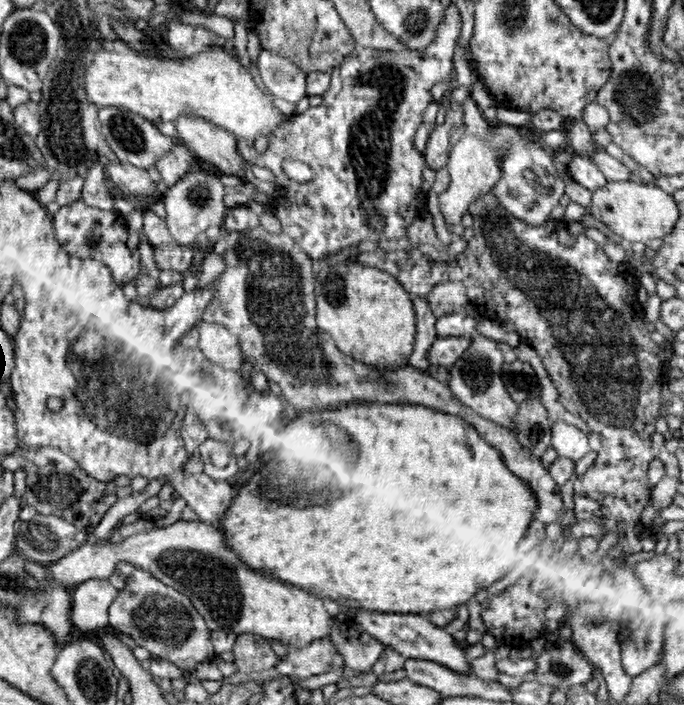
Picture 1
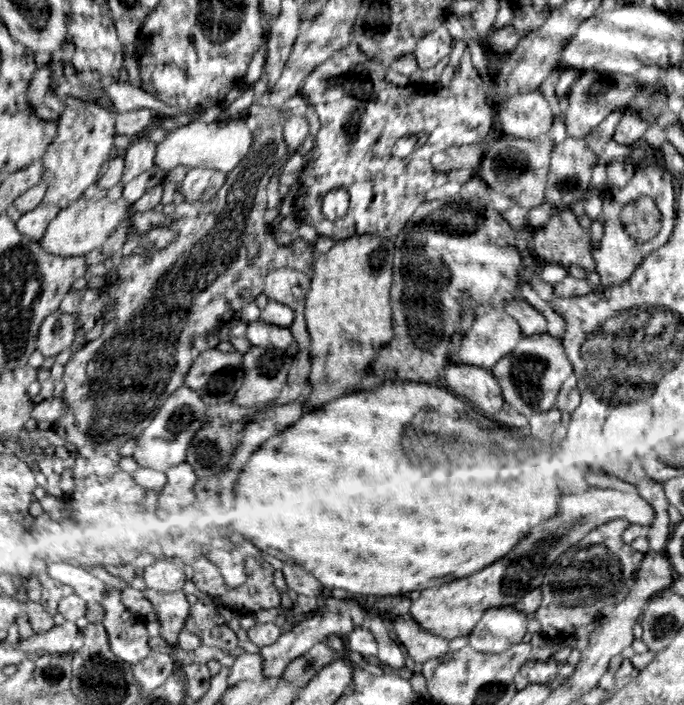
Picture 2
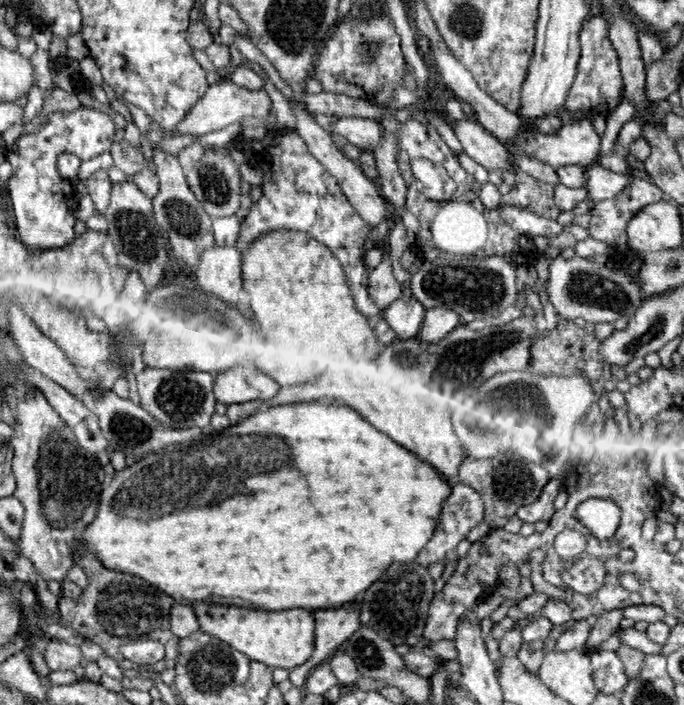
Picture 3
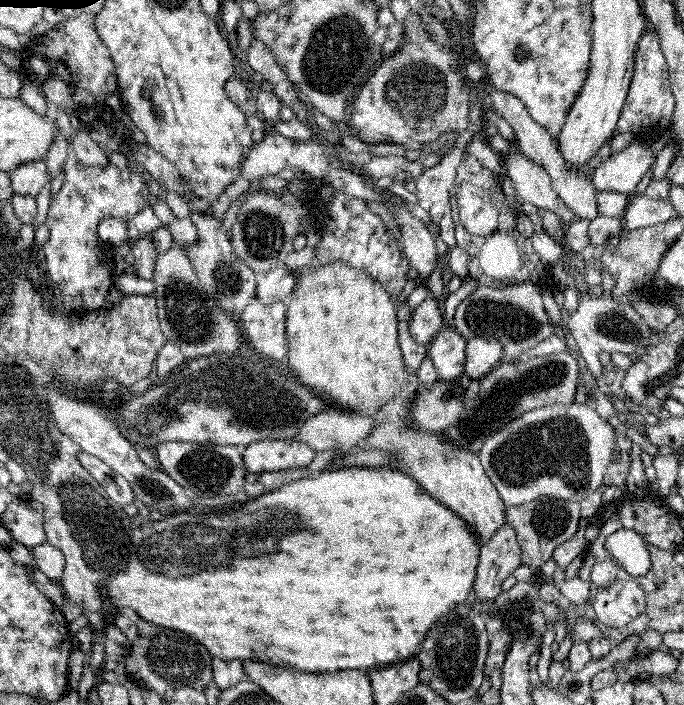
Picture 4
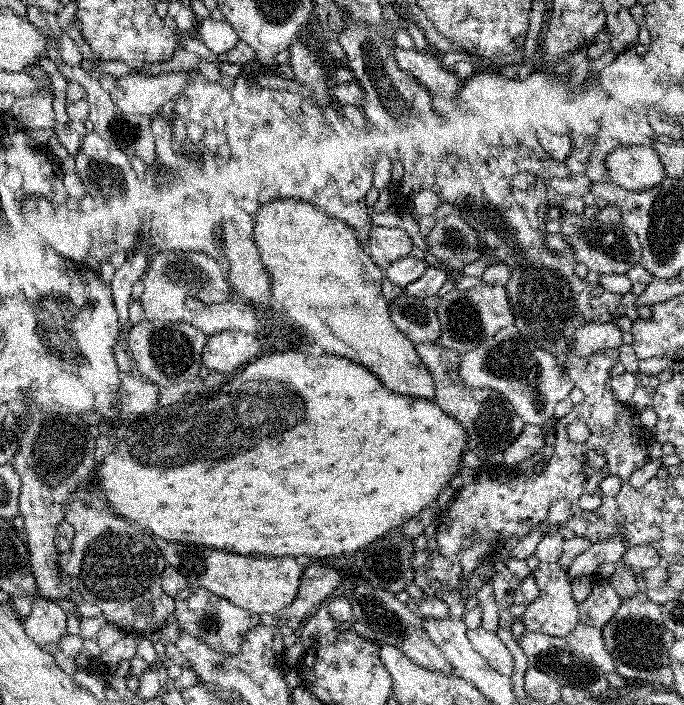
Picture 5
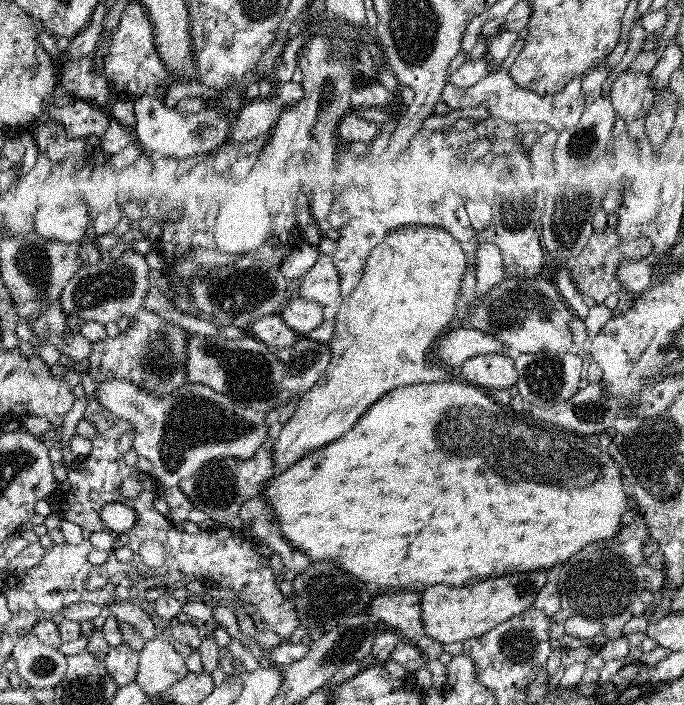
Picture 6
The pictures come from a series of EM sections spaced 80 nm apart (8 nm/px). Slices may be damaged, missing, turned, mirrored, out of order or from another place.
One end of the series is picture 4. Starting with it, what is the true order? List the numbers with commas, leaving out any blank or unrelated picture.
4, 3, 6, 5, 2, 1

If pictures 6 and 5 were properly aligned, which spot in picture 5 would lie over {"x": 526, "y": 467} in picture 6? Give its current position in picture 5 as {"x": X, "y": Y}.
{"x": 197, "y": 449}

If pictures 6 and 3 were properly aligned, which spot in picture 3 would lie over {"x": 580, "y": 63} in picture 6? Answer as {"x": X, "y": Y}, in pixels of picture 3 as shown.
{"x": 138, "y": 94}

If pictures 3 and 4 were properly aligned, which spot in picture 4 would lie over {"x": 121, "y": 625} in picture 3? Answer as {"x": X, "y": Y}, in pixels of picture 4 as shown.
{"x": 165, "y": 670}

